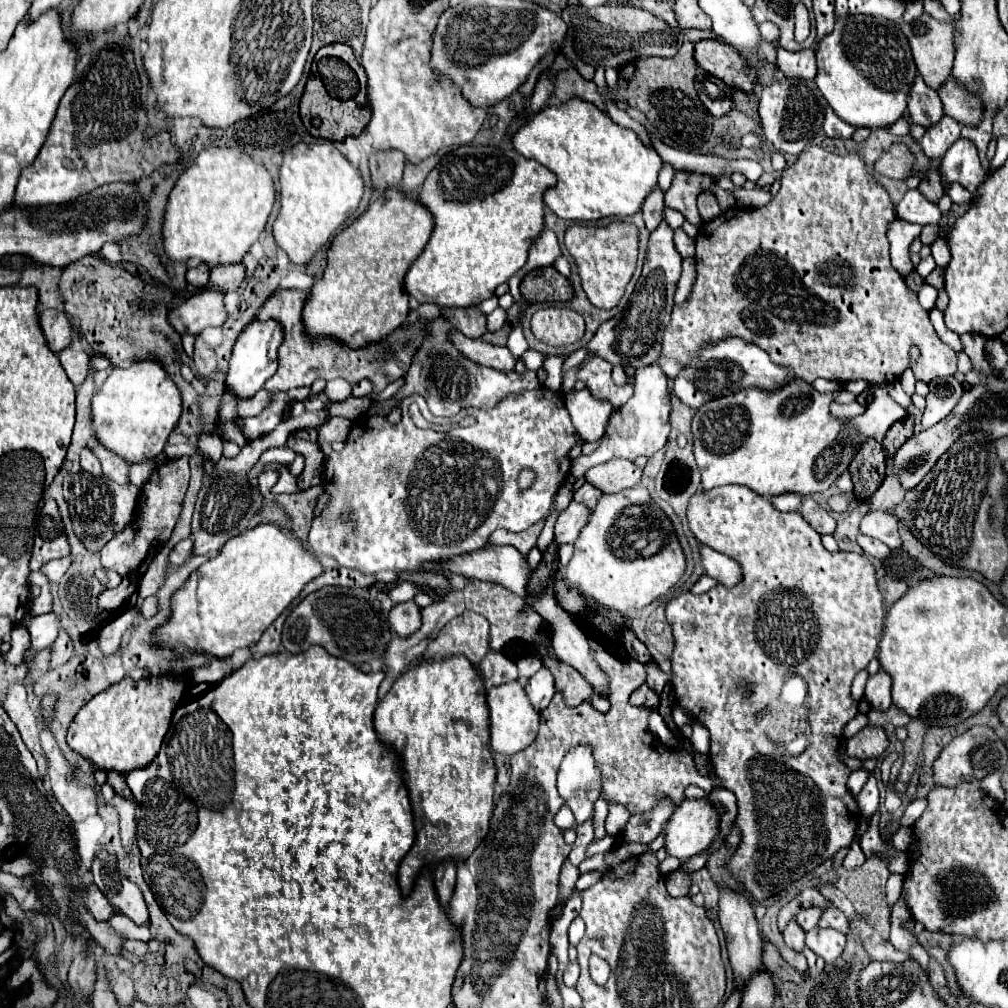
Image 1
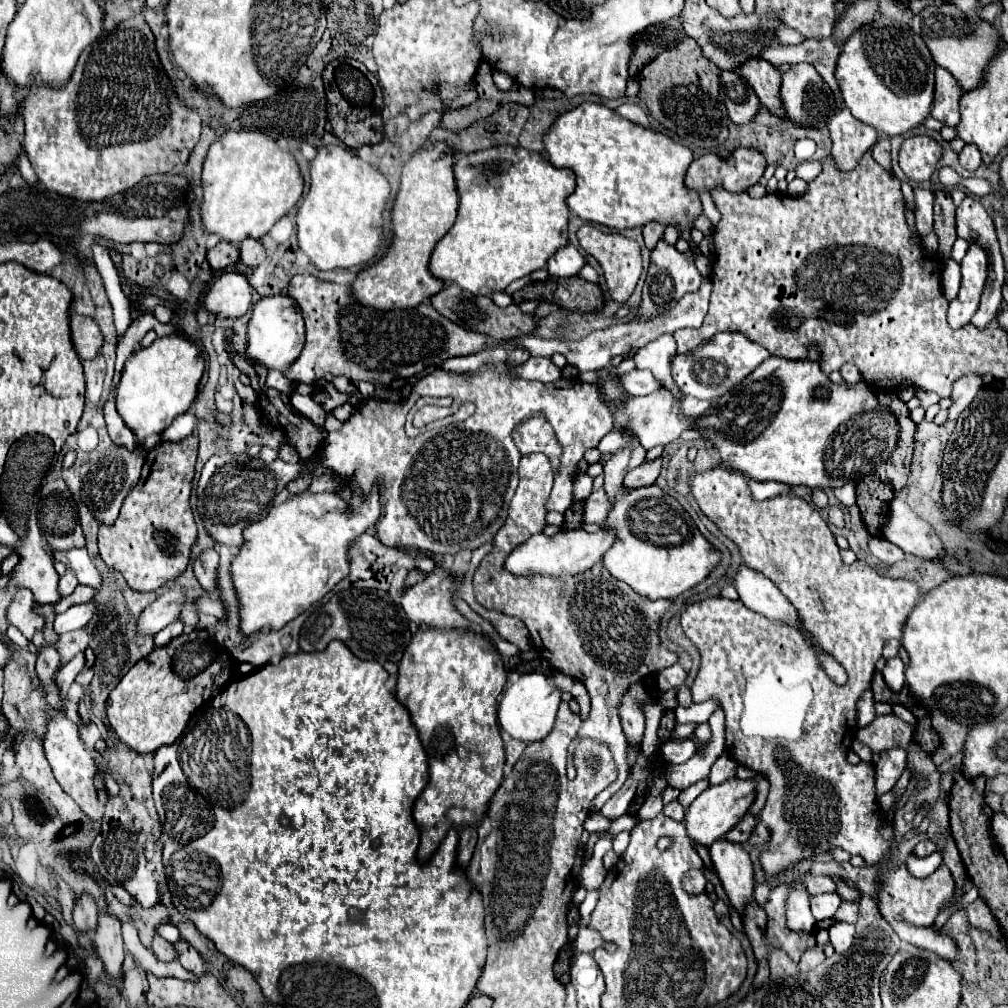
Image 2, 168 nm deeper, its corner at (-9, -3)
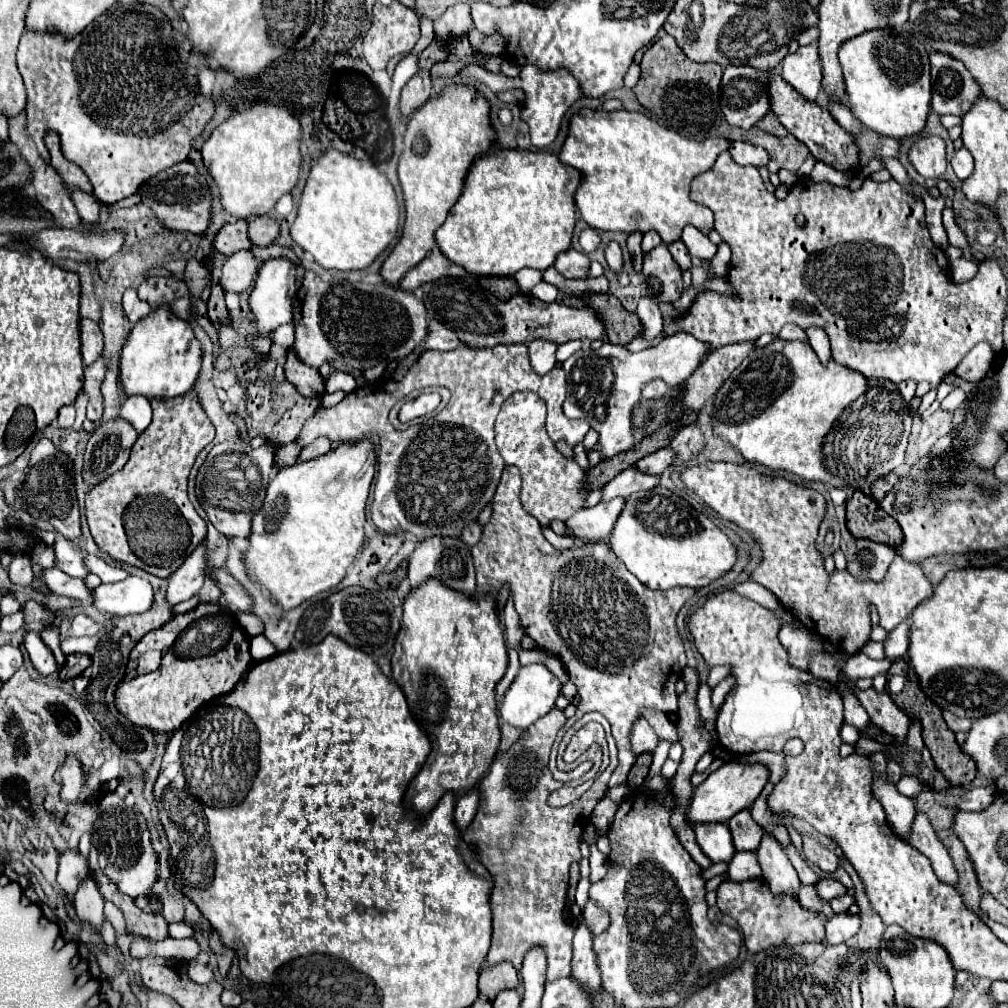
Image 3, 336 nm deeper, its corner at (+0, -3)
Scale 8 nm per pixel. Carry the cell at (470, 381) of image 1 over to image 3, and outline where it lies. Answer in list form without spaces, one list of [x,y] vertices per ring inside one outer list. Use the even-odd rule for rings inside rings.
[[[531,341],[529,355],[531,355],[533,369],[541,375],[551,371],[557,365],[555,351],[557,351],[557,345],[551,345],[551,341]]]

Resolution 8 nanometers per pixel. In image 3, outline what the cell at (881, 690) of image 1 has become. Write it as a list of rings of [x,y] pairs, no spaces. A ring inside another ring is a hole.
[[[903,621],[899,623],[885,639],[885,653],[891,661],[905,657],[907,653],[907,645],[909,645],[909,623]]]

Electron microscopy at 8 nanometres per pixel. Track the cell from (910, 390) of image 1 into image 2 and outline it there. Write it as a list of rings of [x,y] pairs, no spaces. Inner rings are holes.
[[[917,389],[915,395],[920,399],[920,406],[924,409],[937,404],[941,399],[936,393],[921,389]]]

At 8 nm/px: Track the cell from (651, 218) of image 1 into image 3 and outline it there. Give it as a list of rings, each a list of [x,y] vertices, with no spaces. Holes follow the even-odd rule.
[[[633,233],[629,235],[627,239],[627,249],[631,253],[631,259],[633,259],[633,269],[637,273],[641,273],[641,263],[643,263],[643,253],[641,253],[641,233]]]

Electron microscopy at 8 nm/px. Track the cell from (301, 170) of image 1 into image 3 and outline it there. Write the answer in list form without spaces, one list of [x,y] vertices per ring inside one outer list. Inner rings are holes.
[[[341,151],[321,155],[305,183],[291,237],[325,269],[365,269],[395,239],[399,229],[399,203],[389,179],[371,163]]]

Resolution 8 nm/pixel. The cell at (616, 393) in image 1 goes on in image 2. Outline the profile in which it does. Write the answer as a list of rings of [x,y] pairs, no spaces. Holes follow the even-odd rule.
[[[638,369],[622,375],[620,383],[630,395],[636,395],[636,397],[648,395],[660,387],[660,383],[654,379],[654,375],[650,371],[638,371]]]

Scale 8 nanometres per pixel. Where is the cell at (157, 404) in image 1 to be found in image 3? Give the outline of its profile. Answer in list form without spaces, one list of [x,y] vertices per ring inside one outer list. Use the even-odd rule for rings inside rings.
[[[169,303],[159,305],[143,321],[131,327],[119,359],[119,383],[125,395],[145,395],[153,397],[177,397],[185,395],[197,381],[203,361],[201,341],[195,337],[191,325],[173,315]]]

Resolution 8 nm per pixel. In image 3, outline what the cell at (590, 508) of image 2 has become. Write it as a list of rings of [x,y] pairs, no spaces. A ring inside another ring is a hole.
[[[631,465],[603,487],[603,501],[609,501],[611,497],[629,497],[631,493],[649,491],[657,485],[659,485],[659,475],[641,473],[639,469],[635,469],[635,465]]]

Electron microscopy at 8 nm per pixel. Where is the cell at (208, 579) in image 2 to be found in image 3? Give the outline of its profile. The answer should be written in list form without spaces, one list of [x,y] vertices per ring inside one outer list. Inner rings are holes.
[[[223,569],[213,571],[213,577],[223,589],[223,599],[227,601],[227,607],[231,607],[231,611],[245,611],[245,613],[251,611],[251,595],[235,577],[231,577]]]

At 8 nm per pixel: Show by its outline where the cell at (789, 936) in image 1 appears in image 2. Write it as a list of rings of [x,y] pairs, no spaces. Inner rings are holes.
[[[788,883],[794,891],[788,897],[788,911],[786,911],[786,919],[788,919],[788,927],[792,931],[812,931],[816,921],[810,913],[810,897],[808,891],[802,883]]]

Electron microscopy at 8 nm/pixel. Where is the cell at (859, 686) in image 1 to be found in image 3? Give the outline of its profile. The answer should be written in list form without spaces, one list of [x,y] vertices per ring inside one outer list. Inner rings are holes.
[[[867,641],[867,645],[861,649],[865,655],[869,655],[871,659],[887,659],[885,657],[885,649],[883,643],[875,643],[875,641]]]

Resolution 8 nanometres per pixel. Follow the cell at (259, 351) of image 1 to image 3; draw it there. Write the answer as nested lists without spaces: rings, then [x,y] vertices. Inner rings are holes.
[[[277,257],[277,259],[269,259],[261,265],[259,269],[259,277],[255,281],[255,289],[249,297],[249,305],[251,305],[251,313],[259,325],[261,335],[271,335],[281,323],[289,323],[293,319],[293,297],[297,291],[295,285],[295,265],[285,259],[285,257]]]

